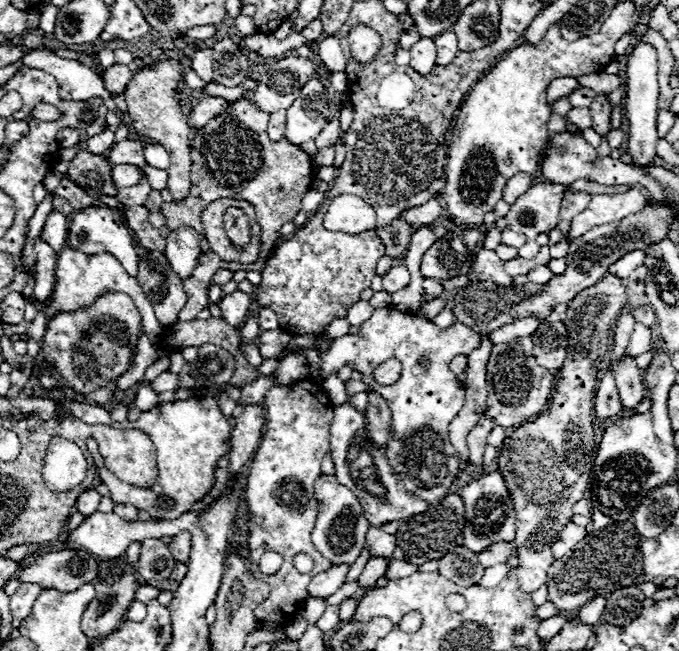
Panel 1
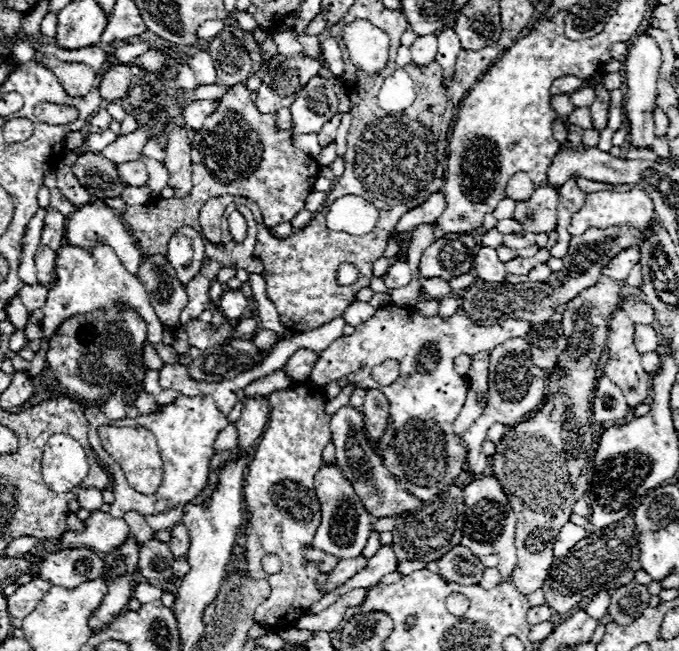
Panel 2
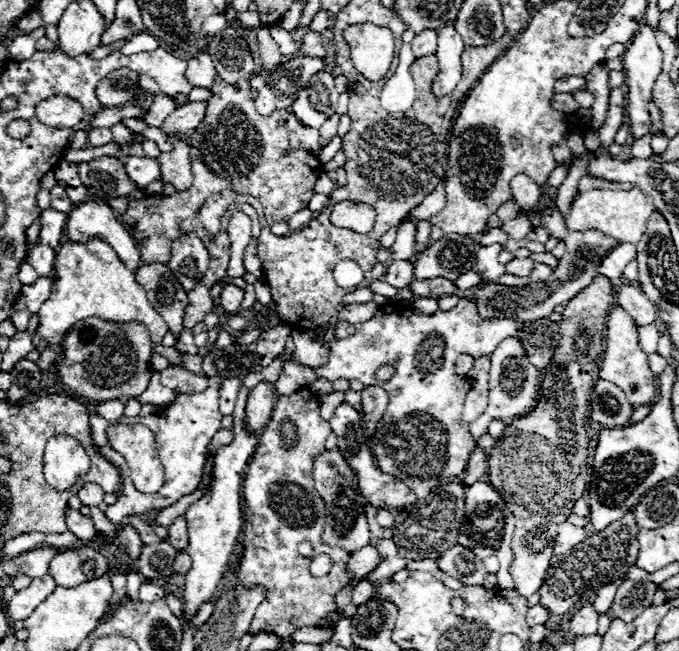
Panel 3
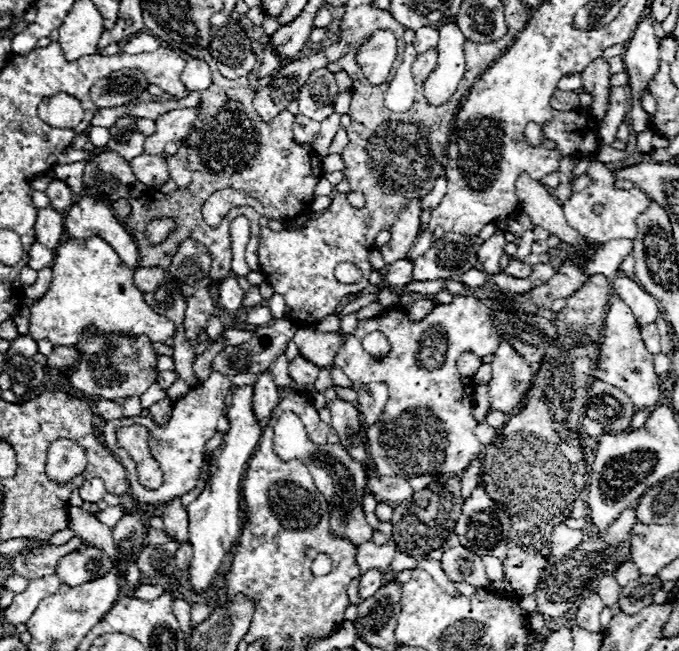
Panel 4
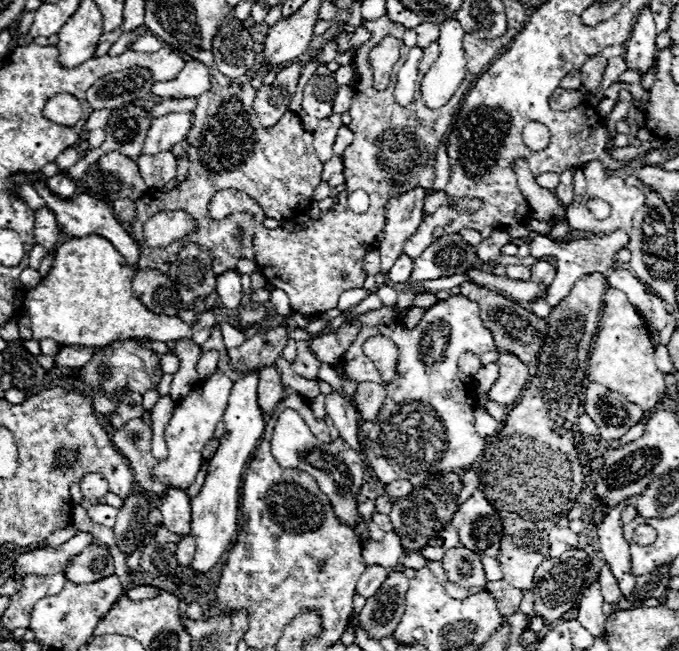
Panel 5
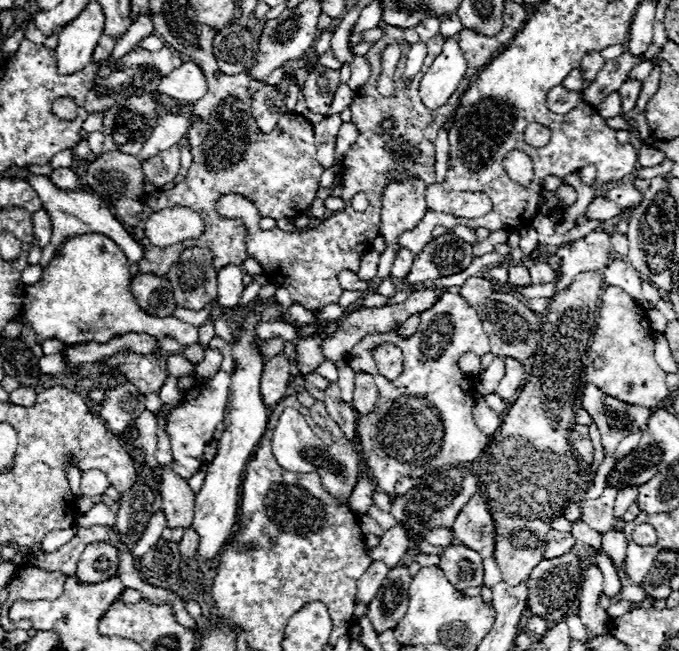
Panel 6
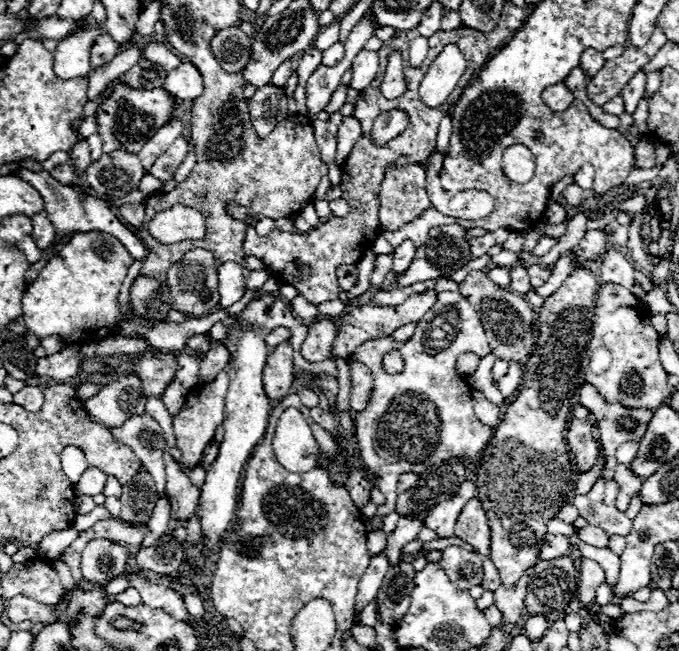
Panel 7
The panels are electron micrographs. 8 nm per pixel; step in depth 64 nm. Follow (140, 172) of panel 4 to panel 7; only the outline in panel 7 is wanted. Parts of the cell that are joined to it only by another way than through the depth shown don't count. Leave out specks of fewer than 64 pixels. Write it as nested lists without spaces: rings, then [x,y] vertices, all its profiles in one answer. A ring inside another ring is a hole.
[[[182,136],[182,138],[176,140],[176,144],[172,144],[172,148],[168,148],[168,152],[164,152],[164,156],[160,156],[156,160],[156,164],[152,164],[148,174],[158,178],[160,182],[166,182],[166,180],[174,178],[178,166],[182,164],[182,160],[188,152],[190,152],[190,142]]]

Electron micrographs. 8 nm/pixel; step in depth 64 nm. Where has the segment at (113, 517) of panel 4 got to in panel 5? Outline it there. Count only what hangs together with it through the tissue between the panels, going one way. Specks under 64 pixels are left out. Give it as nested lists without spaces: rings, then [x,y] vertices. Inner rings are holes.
[[[92,506],[88,510],[88,516],[90,516],[90,520],[94,520],[98,524],[114,528],[114,522],[116,522],[116,516],[118,516],[118,508],[112,508],[112,506]]]

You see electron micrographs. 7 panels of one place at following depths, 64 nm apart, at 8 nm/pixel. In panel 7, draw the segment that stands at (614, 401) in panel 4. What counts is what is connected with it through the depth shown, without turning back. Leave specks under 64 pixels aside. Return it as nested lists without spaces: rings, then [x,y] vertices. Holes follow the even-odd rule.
[[[584,384],[578,390],[578,402],[586,406],[594,416],[600,430],[600,440],[606,454],[628,440],[640,440],[652,418],[652,410],[646,408],[624,408],[622,404],[608,404],[592,384]]]

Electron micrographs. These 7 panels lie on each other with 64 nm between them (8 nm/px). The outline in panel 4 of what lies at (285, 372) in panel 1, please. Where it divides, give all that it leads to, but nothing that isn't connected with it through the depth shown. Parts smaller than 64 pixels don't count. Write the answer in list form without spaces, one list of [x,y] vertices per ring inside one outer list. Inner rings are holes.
[[[298,328],[292,340],[296,342],[298,352],[318,368],[328,368],[344,342],[344,338],[336,332],[318,332],[310,328]]]

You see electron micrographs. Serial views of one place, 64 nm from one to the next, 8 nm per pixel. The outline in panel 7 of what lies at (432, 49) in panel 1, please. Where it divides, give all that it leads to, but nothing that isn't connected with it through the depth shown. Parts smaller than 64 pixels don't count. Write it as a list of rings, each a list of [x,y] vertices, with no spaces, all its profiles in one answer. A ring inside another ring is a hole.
[[[436,2],[428,8],[428,12],[424,12],[424,16],[422,16],[420,24],[416,26],[416,30],[420,32],[420,36],[422,36],[422,38],[430,38],[432,34],[436,34],[436,32],[440,30],[442,14],[444,14],[444,12],[442,12],[440,4],[436,4]]]

